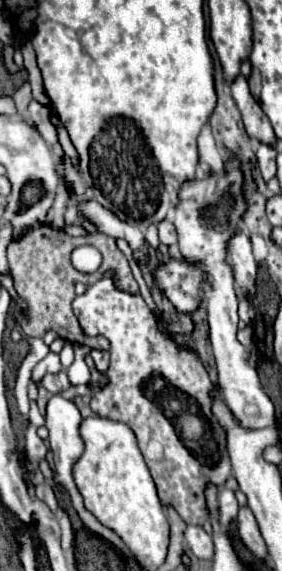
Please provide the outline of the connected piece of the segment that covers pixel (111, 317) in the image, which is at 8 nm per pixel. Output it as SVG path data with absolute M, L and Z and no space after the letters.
M106 271L100 281L90 285L86 293L78 295L72 303L74 315L78 317L84 335L102 335L110 341L110 367L106 371L108 383L92 395L90 407L96 415L122 421L134 431L162 505L166 509L174 507L188 525L204 525L208 519L204 485L216 483L222 487L224 481L232 475L230 461L226 459L224 449L216 459L200 459L192 455L192 451L180 443L172 421L164 415L164 407L172 399L170 391L182 391L184 395L192 397L202 409L200 415L204 415L204 419L216 427L216 441L222 447L224 435L212 417L211 398L208 397L214 385L198 353L178 347L160 327L154 313L146 307L140 295L128 295L128 291L120 291L116 287L114 275L116 271Z

